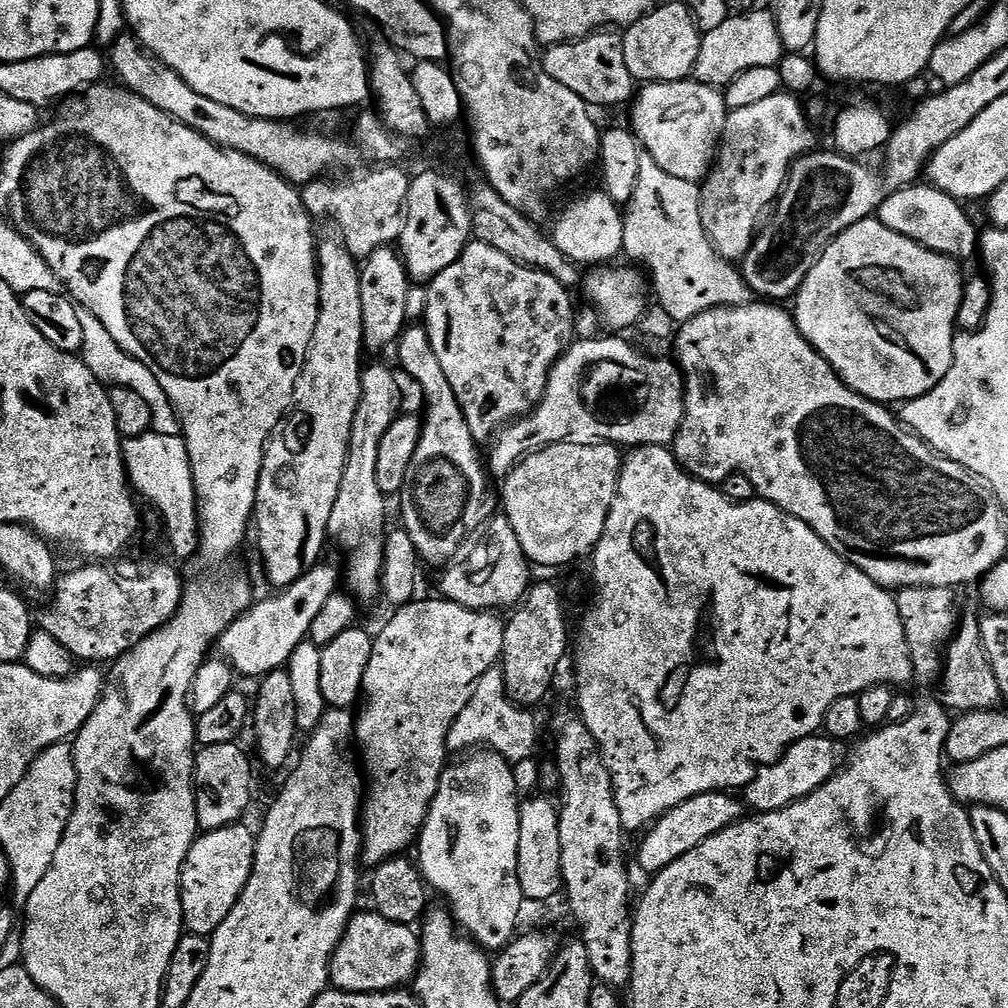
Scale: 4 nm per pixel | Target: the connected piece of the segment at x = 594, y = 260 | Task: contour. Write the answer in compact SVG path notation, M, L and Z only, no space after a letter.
M596 190L581 200L576 200L556 220L550 229L553 244L578 266L604 266L617 255L624 246L624 218L621 209L603 190Z

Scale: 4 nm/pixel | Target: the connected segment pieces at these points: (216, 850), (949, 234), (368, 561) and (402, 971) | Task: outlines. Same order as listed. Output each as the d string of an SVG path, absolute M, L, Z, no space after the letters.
M237 822L213 832L205 831L197 835L196 841L192 844L180 875L180 897L182 898L184 926L193 936L211 937L212 933L218 930L218 926L226 922L226 914L234 910L234 902L238 902L242 890L246 890L246 882L252 873L256 853L256 836L253 829L251 832L246 825L247 823Z
M917 182L886 196L880 203L878 218L882 226L894 230L894 234L902 234L951 260L965 262L977 255L978 228L972 225L964 208L965 205L950 194L933 188L927 182Z
M372 364L361 371L362 386L358 414L354 414L354 426L350 426L350 446L346 454L346 466L342 470L342 486L338 486L338 502L330 514L328 534L331 543L337 544L348 559L348 569L342 572L348 579L347 591L357 601L372 600L381 595L380 575L384 565L384 515L389 501L378 490L378 446L386 438L386 430L396 421L396 376L384 364Z
M375 910L357 911L349 920L332 956L330 984L337 992L391 992L411 985L420 971L420 938L407 923L380 916Z

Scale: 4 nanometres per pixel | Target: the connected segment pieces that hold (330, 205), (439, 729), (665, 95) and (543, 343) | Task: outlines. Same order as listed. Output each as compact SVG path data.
M376 166L373 167L373 169L373 172L364 172L361 176L352 176L349 180L340 180L337 184L319 184L320 182L313 182L303 185L302 188L302 199L304 201L304 208L308 211L308 215L313 218L319 218L319 216L332 216L333 222L341 228L339 231L342 233L344 247L356 258L367 258L370 254L374 254L374 250L395 245L400 239L400 231L404 225L404 203L408 201L409 173L404 173L403 170L400 169L400 166Z
M417 598L404 607L395 609L392 617L384 624L384 629L380 633L375 633L372 641L372 653L370 654L370 666L366 666L366 678L364 679L364 691L362 693L362 703L359 705L360 716L355 717L356 726L355 743L364 747L365 756L362 756L362 768L366 773L366 799L362 804L362 860L365 865L377 866L392 857L399 857L407 853L407 848L417 843L420 831L424 828L424 823L428 817L430 806L434 802L434 794L438 790L438 782L446 767L444 759L450 756L448 747L448 732L452 729L452 723L456 716L462 714L466 702L472 696L472 687L486 674L486 670L497 667L502 654L502 638L504 637L503 619L499 620L497 613L492 610L475 612L473 608L464 608L456 604L453 600L435 598L436 600L423 600Z
M693 79L647 84L631 105L631 131L656 164L674 178L699 183L707 176L728 113L723 93Z
M473 239L465 246L458 258L458 262L446 266L446 270L442 270L442 274L438 274L431 280L427 285L427 290L428 301L426 302L422 323L428 329L430 346L434 350L434 354L438 356L438 363L442 366L443 372L446 373L446 378L450 382L450 390L454 390L454 398L464 415L466 426L470 426L470 434L477 442L491 441L501 428L511 424L514 420L519 420L521 416L528 415L544 397L552 367L556 365L560 355L566 351L569 344L573 343L574 340L572 331L576 328L576 316L572 313L571 295L573 293L564 288L550 274L514 262L514 258L506 258L506 254L502 254L502 250L494 250L494 246L486 246L486 242L477 239Z

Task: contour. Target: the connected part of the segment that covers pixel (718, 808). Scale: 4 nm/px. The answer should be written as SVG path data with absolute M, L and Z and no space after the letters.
M727 791L702 793L664 813L647 829L644 841L641 842L640 849L636 852L636 860L640 863L641 870L648 872L647 874L666 870L670 862L682 858L682 854L690 854L690 850L706 842L706 838L714 838L714 834L745 819L745 805L737 797L736 801L734 796Z

